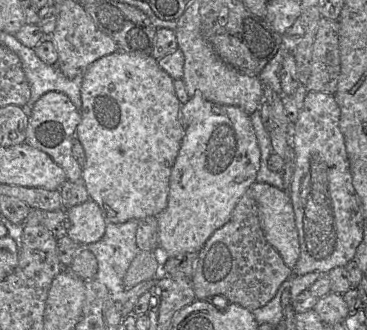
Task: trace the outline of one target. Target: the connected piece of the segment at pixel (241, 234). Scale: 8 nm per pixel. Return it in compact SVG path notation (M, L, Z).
M247 191L234 207L230 220L217 229L198 252L191 284L196 300L212 302L212 297L223 296L228 303L238 304L250 312L265 306L276 295L281 284L291 275L279 253L267 242L261 228L258 205Z

